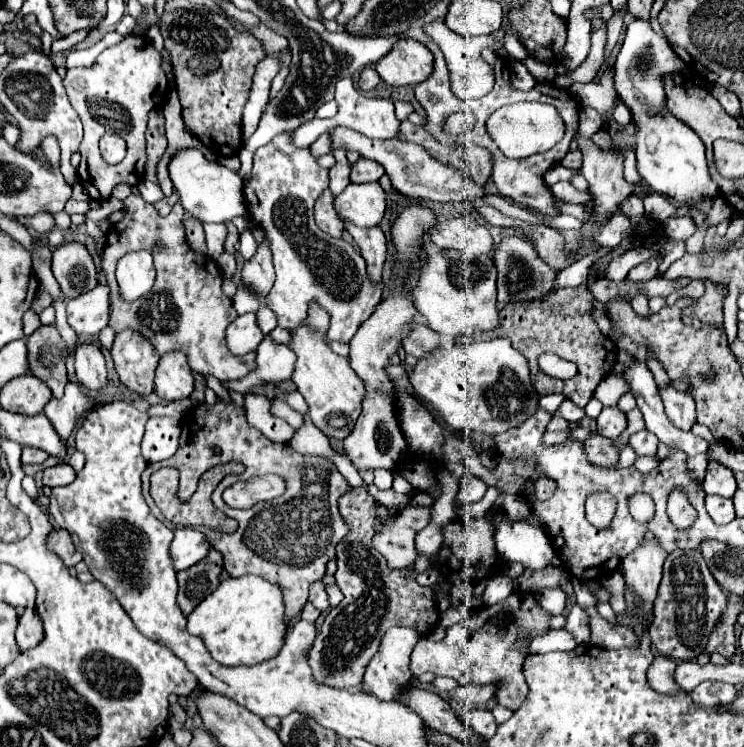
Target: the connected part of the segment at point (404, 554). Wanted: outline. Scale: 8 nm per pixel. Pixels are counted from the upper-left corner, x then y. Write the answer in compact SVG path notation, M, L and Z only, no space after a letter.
M408 507L404 517L398 509L392 509L392 521L380 523L376 529L374 545L388 559L392 567L408 567L416 561L418 553L414 549L414 537L420 529L430 523L428 507Z

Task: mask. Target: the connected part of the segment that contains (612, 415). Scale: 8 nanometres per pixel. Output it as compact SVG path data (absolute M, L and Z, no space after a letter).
M604 407L596 419L598 423L598 433L616 441L620 433L626 429L626 417L618 407Z

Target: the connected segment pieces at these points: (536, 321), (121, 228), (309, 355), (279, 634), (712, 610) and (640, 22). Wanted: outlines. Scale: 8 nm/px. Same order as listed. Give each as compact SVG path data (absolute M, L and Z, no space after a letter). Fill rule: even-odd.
M586 285L582 287L564 287L556 291L556 305L552 303L552 295L540 301L512 301L500 309L500 329L494 329L492 335L508 337L512 345L524 353L532 363L538 363L538 355L546 351L554 351L556 355L576 363L578 373L570 381L552 379L550 375L540 371L540 395L548 393L566 393L570 401L578 407L586 407L594 395L596 385L612 371L616 363L618 349L614 341L600 333L592 315L594 297L588 293Z
M130 195L124 199L124 217L120 223L112 225L106 233L106 247L102 255L102 271L112 289L112 317L110 327L120 333L124 329L134 329L142 333L160 355L168 351L184 351L192 371L206 375L212 373L220 381L234 381L236 377L248 375L256 363L256 353L232 355L226 347L226 327L234 321L237 312L232 301L222 291L222 275L218 265L202 255L196 255L184 237L184 207L176 201L168 217L160 217L156 209L146 203L140 195ZM158 243L162 245L158 249ZM166 245L166 249L164 249ZM130 251L152 251L156 281L150 293L140 299L126 303L120 297L120 289L114 277L116 261Z
M312 301L308 317L292 331L292 339L288 343L288 347L296 353L292 381L308 403L312 423L330 439L344 439L360 415L360 381L356 381L356 373L352 373L348 359L336 355L328 347L328 327L330 315L316 301Z
M256 575L228 577L188 615L188 631L202 637L212 657L222 665L258 665L274 659L284 647L288 631L282 591Z
M698 549L670 553L664 561L664 577L656 595L656 619L648 629L652 645L660 655L672 657L674 661L692 659L692 653L702 653L704 639L710 637L720 613L724 611L724 603L726 593L708 571Z
M636 17L626 29L626 39L616 59L614 75L616 95L630 109L636 123L636 169L650 189L674 199L676 203L714 199L720 195L720 189L708 173L706 147L702 139L692 133L688 125L680 125L680 121L664 113L662 77L664 73L672 73L672 69L682 71L684 63L670 43L652 31L648 21Z

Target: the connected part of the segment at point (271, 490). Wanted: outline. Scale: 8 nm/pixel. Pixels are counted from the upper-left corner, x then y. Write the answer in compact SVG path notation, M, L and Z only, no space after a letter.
M256 477L248 481L238 481L224 491L224 501L236 509L248 509L258 501L268 501L280 497L285 492L285 482L281 477Z

